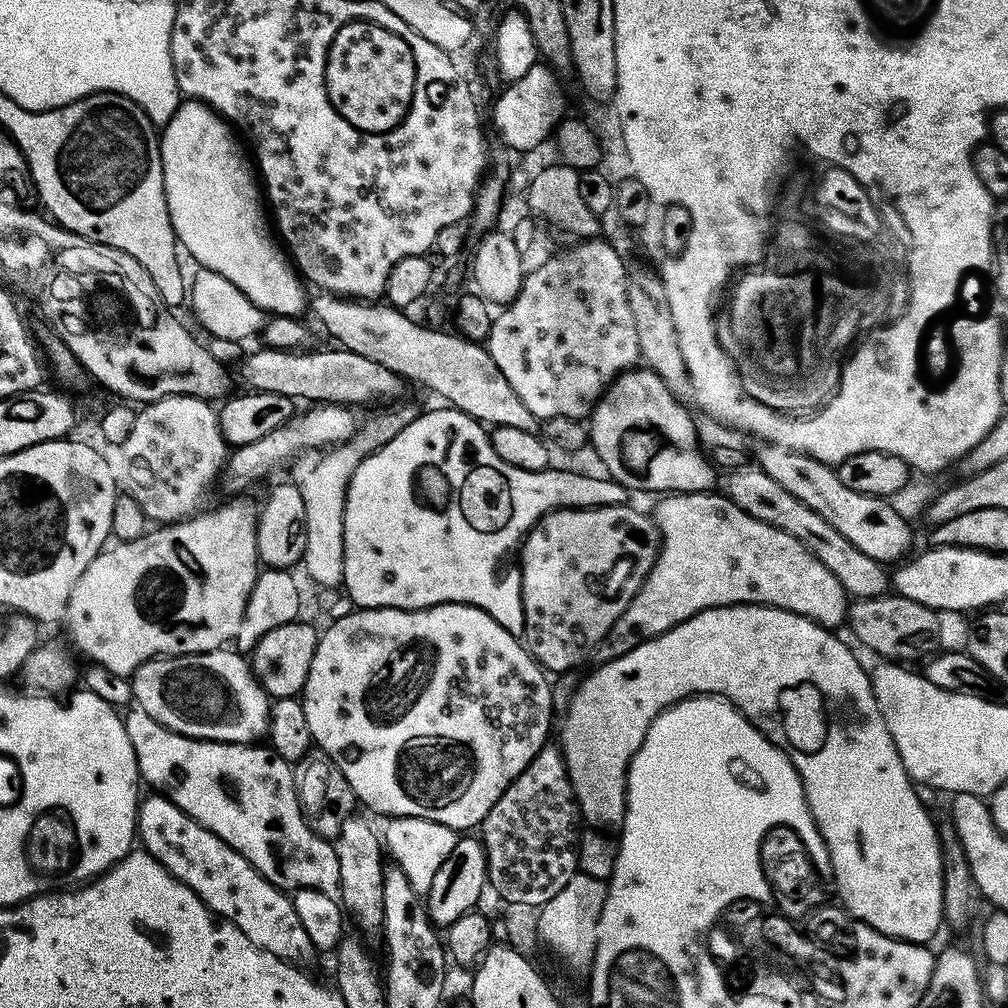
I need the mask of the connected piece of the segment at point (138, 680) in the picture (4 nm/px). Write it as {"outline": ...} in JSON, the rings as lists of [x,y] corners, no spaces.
{"outline":[[[228,651],[198,652],[195,656],[158,656],[142,662],[130,677],[133,701],[139,711],[150,714],[154,722],[195,740],[213,740],[223,744],[259,741],[259,736],[263,737],[269,731],[270,697],[256,677],[250,674],[249,661],[239,651]]]}

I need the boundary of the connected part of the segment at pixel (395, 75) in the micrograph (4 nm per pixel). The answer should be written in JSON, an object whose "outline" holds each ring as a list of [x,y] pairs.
{"outline":[[[348,26],[340,32],[340,36],[334,42],[334,50],[328,66],[330,94],[338,104],[338,108],[358,126],[368,130],[388,128],[411,106],[410,96],[414,94],[414,86],[417,86],[418,74],[418,67],[416,68],[412,58],[414,58],[413,50],[406,50],[406,46],[398,38],[386,34],[384,30],[374,26]]]}

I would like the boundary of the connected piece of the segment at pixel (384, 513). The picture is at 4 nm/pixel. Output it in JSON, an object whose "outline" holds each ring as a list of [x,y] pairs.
{"outline":[[[440,406],[433,412],[421,411],[390,442],[371,452],[354,470],[348,479],[348,489],[344,492],[344,573],[342,588],[348,591],[357,609],[362,608],[433,608],[439,604],[469,604],[494,618],[502,630],[511,636],[520,638],[524,635],[524,607],[520,597],[520,581],[515,575],[500,576],[500,563],[508,551],[519,549],[528,531],[540,521],[548,512],[555,512],[558,508],[601,508],[623,504],[630,496],[629,489],[613,479],[586,478],[585,475],[574,474],[567,466],[549,466],[538,470],[522,470],[518,466],[510,466],[510,462],[502,462],[492,448],[491,435],[485,425],[472,416],[451,406]]]}

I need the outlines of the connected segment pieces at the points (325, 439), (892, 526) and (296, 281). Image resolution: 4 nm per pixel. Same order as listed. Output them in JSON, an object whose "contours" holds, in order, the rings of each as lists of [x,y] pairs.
{"contours":[[[[317,403],[309,412],[293,415],[278,430],[270,430],[266,438],[258,438],[258,442],[249,444],[237,444],[229,451],[228,459],[222,469],[222,484],[232,491],[232,494],[240,494],[243,488],[251,486],[255,480],[266,475],[271,468],[300,456],[303,452],[312,452],[315,448],[327,450],[337,444],[342,444],[358,431],[358,419],[351,407],[342,404]]],[[[764,442],[759,446],[761,448],[757,450],[755,460],[758,466],[766,474],[770,474],[770,478],[774,478],[778,486],[786,486],[786,490],[790,490],[790,494],[794,494],[798,502],[806,502],[806,506],[810,506],[814,514],[822,514],[822,518],[826,518],[826,522],[830,522],[830,526],[834,526],[834,530],[838,530],[842,538],[854,542],[854,546],[858,546],[862,554],[881,562],[900,562],[909,555],[913,525],[900,517],[885,497],[858,494],[858,490],[842,486],[835,467],[823,460],[815,460],[777,444]]],[[[191,98],[180,103],[176,107],[176,113],[163,125],[159,137],[164,193],[177,241],[184,244],[186,250],[194,254],[194,258],[198,258],[201,269],[222,274],[226,282],[234,282],[234,286],[238,286],[238,290],[242,290],[242,294],[246,294],[246,298],[250,298],[250,302],[254,302],[254,306],[258,306],[261,312],[272,316],[299,317],[300,311],[303,308],[305,311],[306,308],[305,285],[270,227],[270,220],[262,203],[261,185],[254,175],[249,157],[248,160],[244,157],[244,152],[240,149],[239,142],[232,137],[232,132],[234,133],[233,125],[219,112],[215,112],[204,101]]]]}

